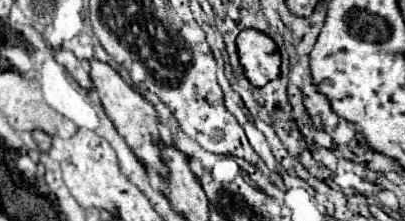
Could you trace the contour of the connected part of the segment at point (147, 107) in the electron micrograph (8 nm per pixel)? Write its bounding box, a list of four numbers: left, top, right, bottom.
[90,59,168,177]

